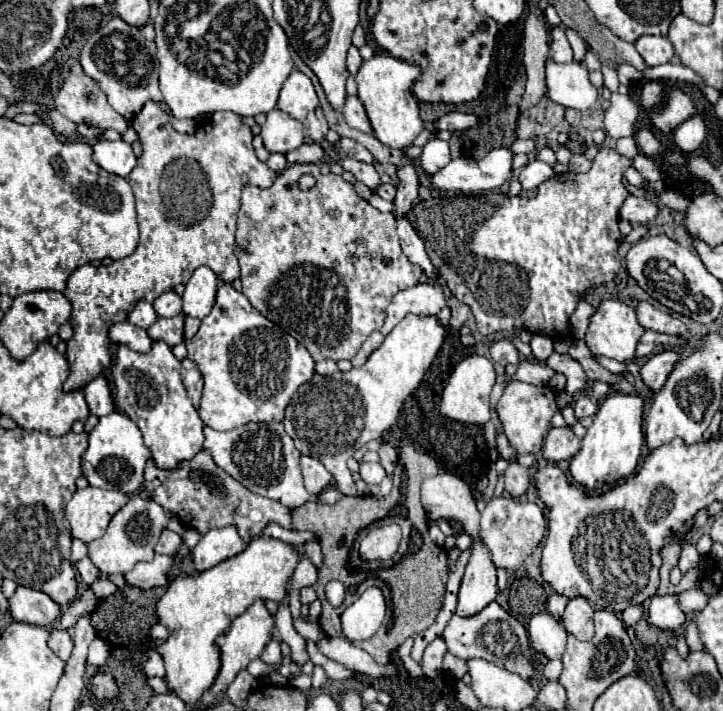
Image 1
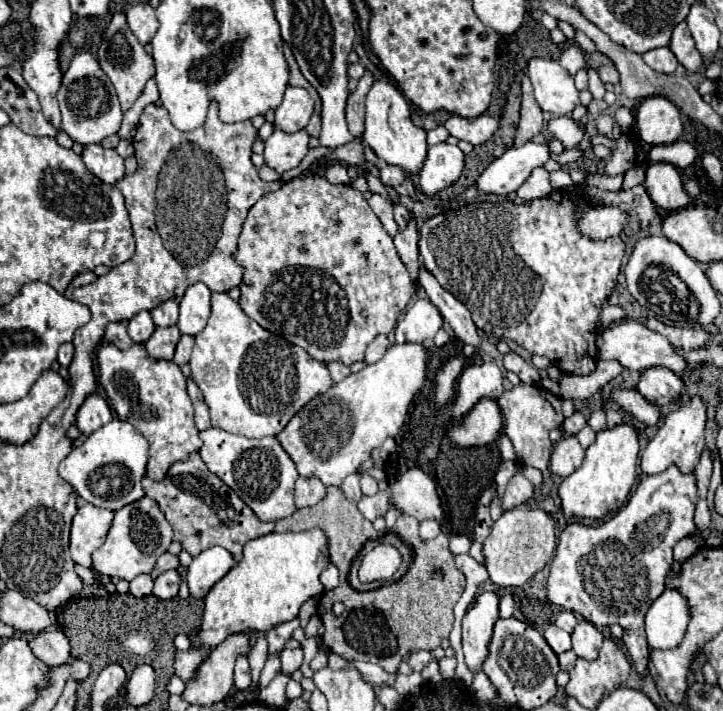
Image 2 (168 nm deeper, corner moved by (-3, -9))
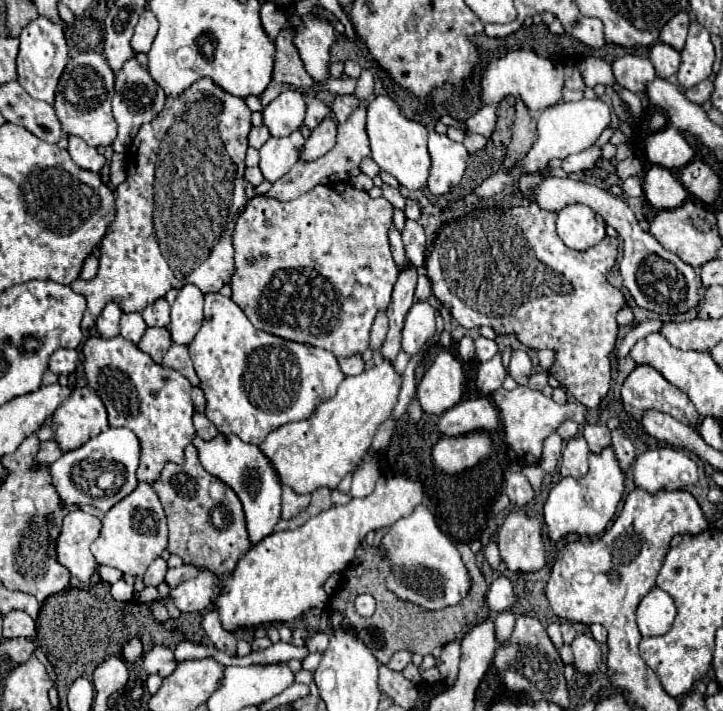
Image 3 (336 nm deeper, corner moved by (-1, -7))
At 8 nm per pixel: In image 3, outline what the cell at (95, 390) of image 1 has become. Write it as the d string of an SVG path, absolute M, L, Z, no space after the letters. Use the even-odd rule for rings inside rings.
M77 386L51 418L51 430L61 452L77 450L107 428L107 410L95 390L87 386Z

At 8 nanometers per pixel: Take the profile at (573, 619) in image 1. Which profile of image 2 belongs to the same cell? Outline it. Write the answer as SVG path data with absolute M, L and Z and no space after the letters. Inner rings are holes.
M581 618L571 636L573 636L573 652L579 658L585 658L585 660L597 658L597 652L599 652L601 642L603 642L603 634L597 626L593 626L591 622Z

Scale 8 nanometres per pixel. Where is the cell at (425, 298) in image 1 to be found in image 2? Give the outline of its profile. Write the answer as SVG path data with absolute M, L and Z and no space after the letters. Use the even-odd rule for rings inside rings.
M419 298L409 304L403 318L397 322L395 342L403 344L433 340L441 326L443 326L441 312L427 298Z

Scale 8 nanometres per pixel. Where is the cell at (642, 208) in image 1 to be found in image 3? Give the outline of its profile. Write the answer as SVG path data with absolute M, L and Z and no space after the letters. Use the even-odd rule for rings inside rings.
M565 206L557 216L557 236L571 250L589 250L591 246L599 244L601 238L605 238L605 226L597 222L597 216L593 214L593 210L587 210L587 206Z

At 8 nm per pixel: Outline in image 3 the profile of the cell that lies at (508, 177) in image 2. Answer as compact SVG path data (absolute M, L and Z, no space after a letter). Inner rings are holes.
M583 98L579 102L557 102L549 106L537 120L539 138L535 140L533 148L523 156L523 160L517 162L515 166L525 168L527 172L533 172L533 170L545 168L547 162L553 158L563 160L571 154L583 152L597 142L597 138L609 126L609 122L611 122L611 106L601 98L593 98L593 100Z

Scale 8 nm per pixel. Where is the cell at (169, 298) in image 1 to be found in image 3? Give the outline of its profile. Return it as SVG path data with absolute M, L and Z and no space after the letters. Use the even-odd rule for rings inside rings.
M157 300L153 304L149 304L141 316L145 320L147 326L169 326L169 302L167 300Z

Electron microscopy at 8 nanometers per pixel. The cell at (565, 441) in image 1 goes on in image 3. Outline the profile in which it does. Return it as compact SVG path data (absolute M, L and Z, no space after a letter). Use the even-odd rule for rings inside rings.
M581 434L577 438L569 440L565 444L561 464L559 464L561 476L571 476L575 480L583 478L587 474L587 468L589 468L587 456L589 456L589 448L587 448L587 442Z

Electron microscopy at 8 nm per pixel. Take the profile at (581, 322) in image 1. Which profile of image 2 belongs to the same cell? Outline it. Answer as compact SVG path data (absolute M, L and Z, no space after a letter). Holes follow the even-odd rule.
M603 304L601 312L599 312L599 328L607 328L609 324L613 324L615 320L625 318L625 310L621 306L609 306Z

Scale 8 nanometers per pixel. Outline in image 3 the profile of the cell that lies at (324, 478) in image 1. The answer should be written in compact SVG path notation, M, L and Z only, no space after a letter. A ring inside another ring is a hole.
M285 486L281 494L281 520L291 520L299 512L303 512L309 500L311 500L309 494L295 494L293 490L287 490Z

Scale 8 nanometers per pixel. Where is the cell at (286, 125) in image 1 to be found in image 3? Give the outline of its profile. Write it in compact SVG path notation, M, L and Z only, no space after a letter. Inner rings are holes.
M299 130L291 132L285 138L269 138L263 148L259 148L259 170L263 172L263 178L267 182L277 182L281 176L285 176L291 166L299 160L299 150L303 148L303 134Z

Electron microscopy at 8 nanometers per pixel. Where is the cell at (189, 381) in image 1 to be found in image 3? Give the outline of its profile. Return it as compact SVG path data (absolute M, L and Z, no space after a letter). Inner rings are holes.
M195 414L193 416L193 424L195 424L195 430L197 430L197 436L199 438L203 438L203 440L213 440L219 432L217 432L217 428L207 420L207 416L205 414Z

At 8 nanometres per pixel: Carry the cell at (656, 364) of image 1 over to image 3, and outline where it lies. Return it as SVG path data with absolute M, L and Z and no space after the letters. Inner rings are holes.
M637 366L637 368L627 376L627 380L625 380L623 386L621 386L621 400L623 400L625 410L627 410L637 422L641 422L641 418L645 416L647 410L667 412L667 414L671 414L673 418L677 418L679 422L683 422L683 424L697 424L697 420L699 420L699 414L697 414L695 406L691 404L691 400L689 400L681 390L677 390L675 386L671 386L671 384L669 384L655 368L651 368L651 366Z

